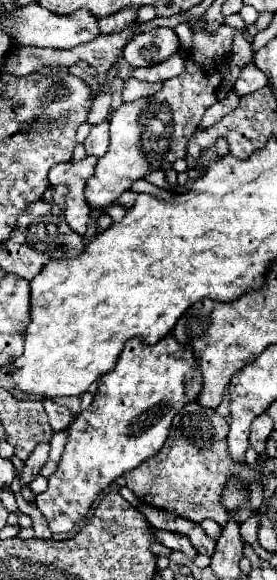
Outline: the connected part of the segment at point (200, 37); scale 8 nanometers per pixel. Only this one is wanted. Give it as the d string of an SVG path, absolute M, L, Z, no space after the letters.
M220 26L214 34L204 30L194 32L194 50L186 60L186 72L164 82L164 88L154 96L124 102L110 116L110 146L108 152L98 158L94 174L88 178L84 196L92 210L104 210L118 196L128 190L136 180L160 170L164 162L176 162L186 156L186 142L200 124L206 108L216 102L216 90L222 84L220 58L230 54L234 28Z

